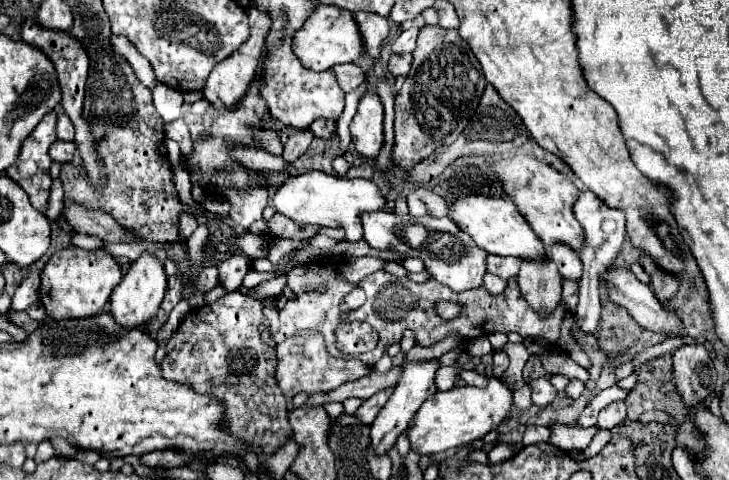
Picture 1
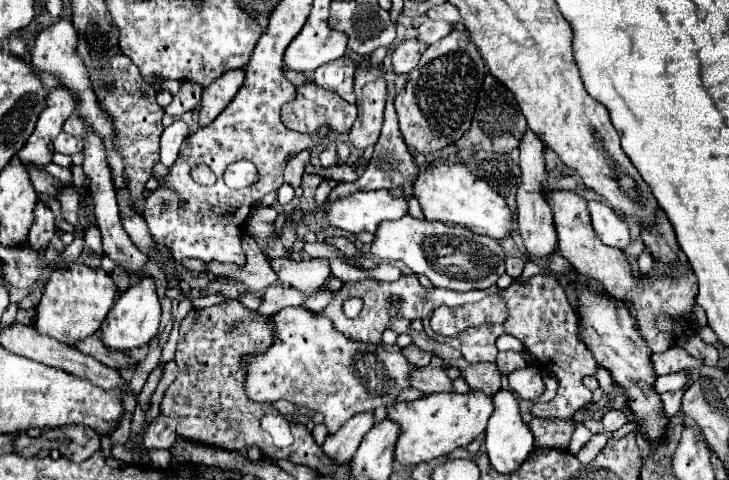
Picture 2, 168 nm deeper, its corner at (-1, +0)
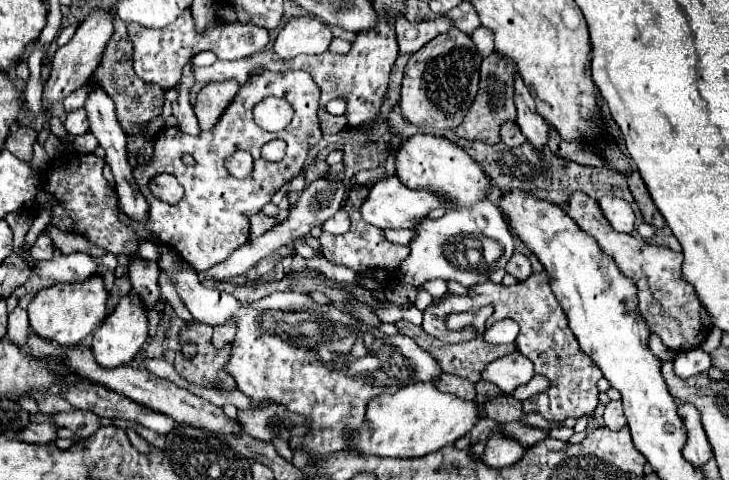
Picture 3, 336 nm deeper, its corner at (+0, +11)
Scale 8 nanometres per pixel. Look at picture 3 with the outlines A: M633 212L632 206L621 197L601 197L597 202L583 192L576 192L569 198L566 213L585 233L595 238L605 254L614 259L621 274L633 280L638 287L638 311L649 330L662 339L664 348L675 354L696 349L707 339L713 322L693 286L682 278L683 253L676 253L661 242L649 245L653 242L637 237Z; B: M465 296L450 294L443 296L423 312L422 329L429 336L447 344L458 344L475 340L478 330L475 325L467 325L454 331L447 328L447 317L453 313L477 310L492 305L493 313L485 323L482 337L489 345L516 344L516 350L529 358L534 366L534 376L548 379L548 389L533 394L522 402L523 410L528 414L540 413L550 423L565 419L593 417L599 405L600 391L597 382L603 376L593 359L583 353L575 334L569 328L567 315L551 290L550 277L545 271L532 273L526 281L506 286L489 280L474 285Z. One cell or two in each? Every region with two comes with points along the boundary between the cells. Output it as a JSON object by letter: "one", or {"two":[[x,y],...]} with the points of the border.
{"A":{"two":[[598,202],[598,206],[605,219],[615,229],[621,232],[634,233]]},"B":{"two":[[486,328],[502,318],[510,318],[517,323],[519,328],[515,338],[516,343]]}}

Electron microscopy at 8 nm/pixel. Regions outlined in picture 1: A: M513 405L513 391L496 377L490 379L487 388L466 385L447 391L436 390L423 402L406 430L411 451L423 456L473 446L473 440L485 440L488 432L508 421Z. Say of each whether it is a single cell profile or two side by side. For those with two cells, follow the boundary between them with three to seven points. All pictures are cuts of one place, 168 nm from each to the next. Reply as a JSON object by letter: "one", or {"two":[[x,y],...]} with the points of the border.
{"A":"one"}

